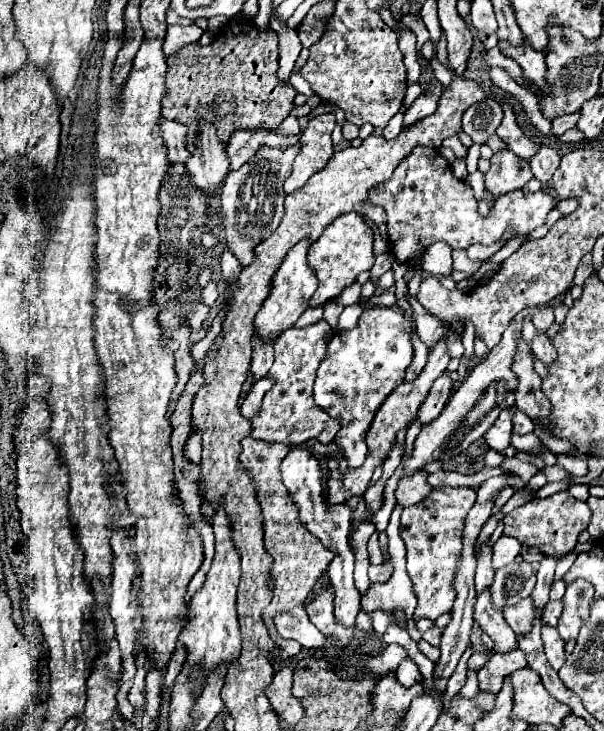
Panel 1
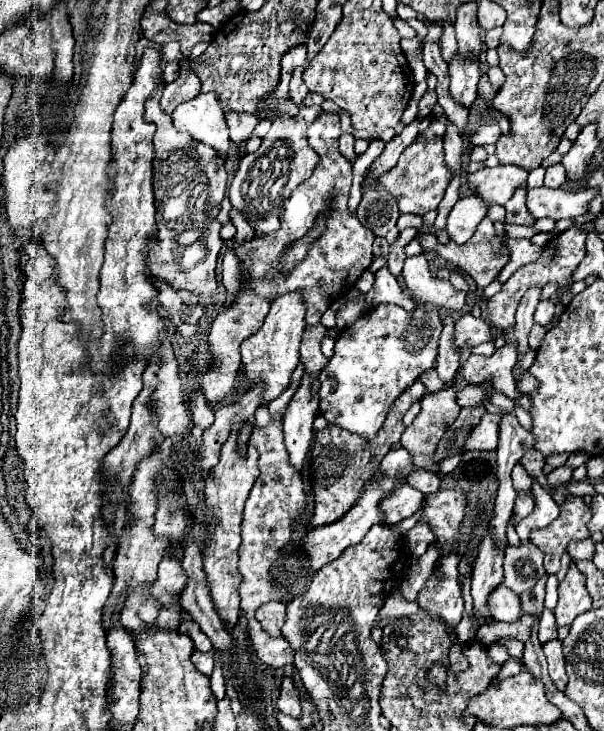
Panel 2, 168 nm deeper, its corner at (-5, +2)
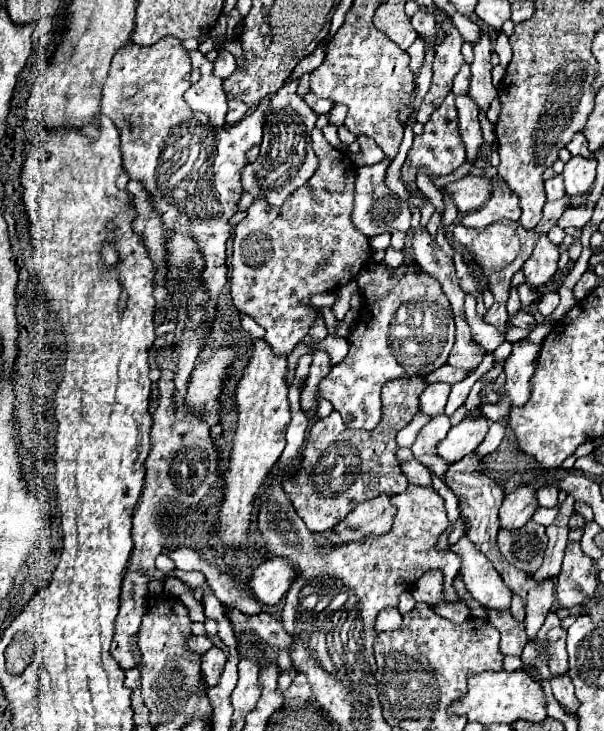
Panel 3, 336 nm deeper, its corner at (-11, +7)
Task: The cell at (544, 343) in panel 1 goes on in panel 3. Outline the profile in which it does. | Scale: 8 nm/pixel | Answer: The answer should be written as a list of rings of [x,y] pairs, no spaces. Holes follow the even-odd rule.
[[[519,310],[515,316],[509,318],[509,324],[511,324],[511,326],[519,326],[519,328],[527,328],[527,330],[531,330],[531,328],[535,326],[535,318],[533,318],[529,312]]]

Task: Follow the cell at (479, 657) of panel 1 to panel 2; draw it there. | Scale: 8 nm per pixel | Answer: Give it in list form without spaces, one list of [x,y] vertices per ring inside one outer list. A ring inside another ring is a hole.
[[[493,643],[493,645],[489,645],[487,647],[487,653],[489,653],[489,657],[495,661],[495,663],[505,663],[507,661],[507,657],[509,657],[509,653],[507,653],[507,649],[505,647],[501,647],[501,645],[497,645],[497,643]]]

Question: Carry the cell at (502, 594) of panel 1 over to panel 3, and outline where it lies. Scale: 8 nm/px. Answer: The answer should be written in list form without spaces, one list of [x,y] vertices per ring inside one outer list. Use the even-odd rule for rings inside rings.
[[[529,520],[519,530],[501,528],[497,532],[497,548],[503,554],[503,558],[515,568],[529,574],[533,574],[541,566],[545,546],[547,546],[545,526],[533,520]]]

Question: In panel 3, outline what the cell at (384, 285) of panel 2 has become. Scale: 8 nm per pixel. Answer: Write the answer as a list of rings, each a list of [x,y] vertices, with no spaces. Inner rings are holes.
[[[387,248],[387,256],[381,264],[385,264],[389,270],[397,270],[403,264],[403,252],[395,248]]]

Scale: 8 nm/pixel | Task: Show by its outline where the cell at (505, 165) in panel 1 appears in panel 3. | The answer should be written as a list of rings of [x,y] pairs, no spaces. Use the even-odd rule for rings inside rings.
[[[465,176],[457,182],[447,184],[443,190],[449,192],[457,210],[467,214],[479,210],[489,200],[493,192],[493,180],[487,180],[483,176]]]

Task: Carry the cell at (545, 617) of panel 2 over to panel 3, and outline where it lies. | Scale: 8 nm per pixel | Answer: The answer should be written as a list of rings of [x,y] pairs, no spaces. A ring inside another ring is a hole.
[[[549,612],[535,640],[529,640],[521,654],[523,666],[529,666],[539,680],[565,674],[567,672],[565,638],[567,632],[561,628],[559,616],[555,612]]]

